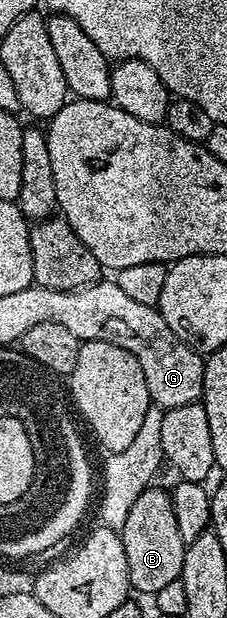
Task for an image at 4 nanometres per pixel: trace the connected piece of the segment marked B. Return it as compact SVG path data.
M150 486L142 494L138 494L138 502L130 506L130 514L126 514L126 522L122 529L124 549L126 550L126 566L128 582L133 589L155 594L174 582L182 574L184 549L182 534L178 534L178 518L174 518L174 506L171 495L157 486Z

